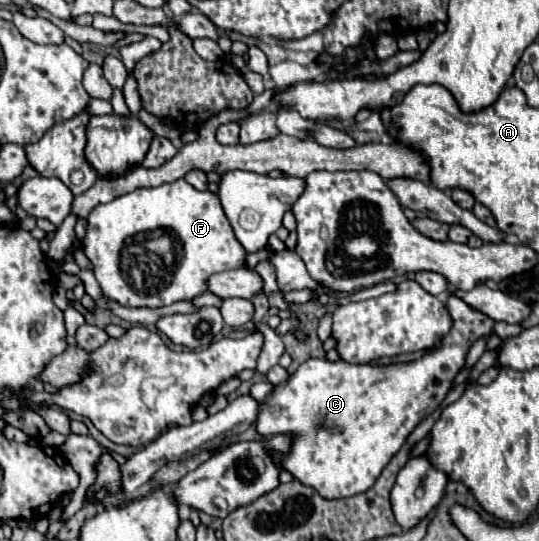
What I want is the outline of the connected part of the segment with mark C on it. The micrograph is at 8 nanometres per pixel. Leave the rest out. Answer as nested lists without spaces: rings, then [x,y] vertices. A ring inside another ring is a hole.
[[[450,295],[446,305],[454,319],[450,333],[440,341],[434,353],[428,353],[414,363],[370,367],[370,365],[352,365],[346,361],[330,363],[328,359],[308,359],[298,367],[298,371],[286,383],[274,387],[272,397],[268,397],[262,403],[256,425],[258,425],[258,433],[264,435],[264,439],[276,433],[288,433],[288,431],[294,433],[294,443],[290,447],[290,453],[282,459],[284,469],[288,469],[300,483],[314,487],[326,499],[352,497],[356,493],[368,491],[374,485],[386,463],[406,443],[410,431],[442,403],[442,399],[450,391],[452,379],[458,375],[460,367],[464,365],[464,357],[470,345],[478,337],[492,333],[494,321],[484,313],[474,311],[462,299]]]

